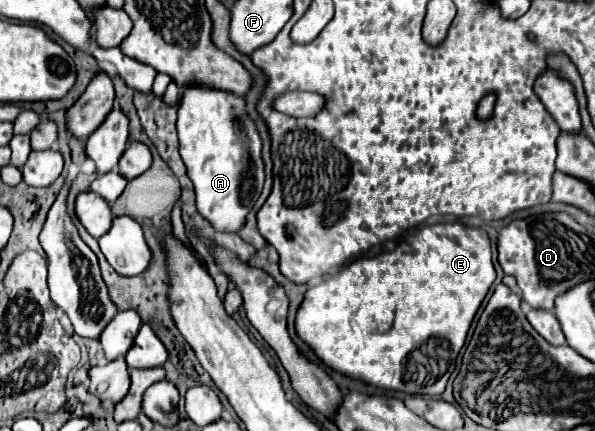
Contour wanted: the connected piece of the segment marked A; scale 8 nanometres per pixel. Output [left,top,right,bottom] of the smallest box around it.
[178,85,264,233]

